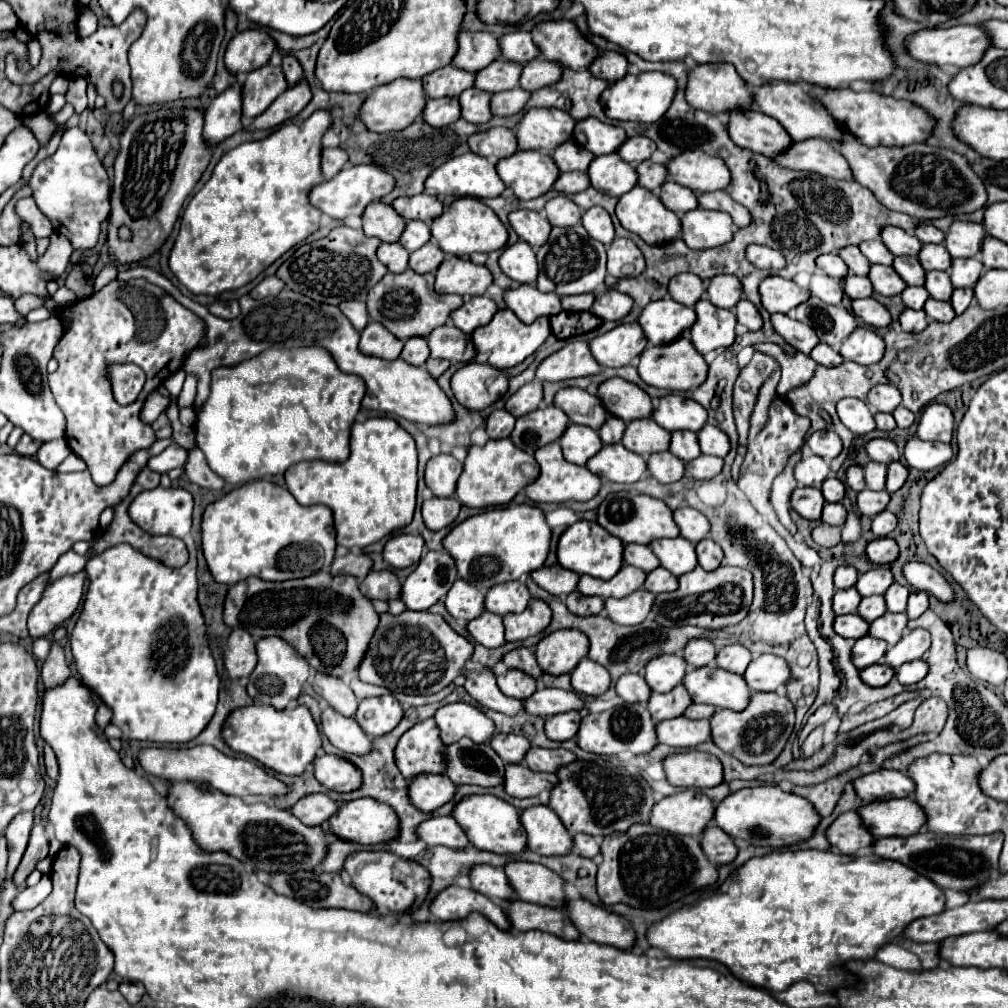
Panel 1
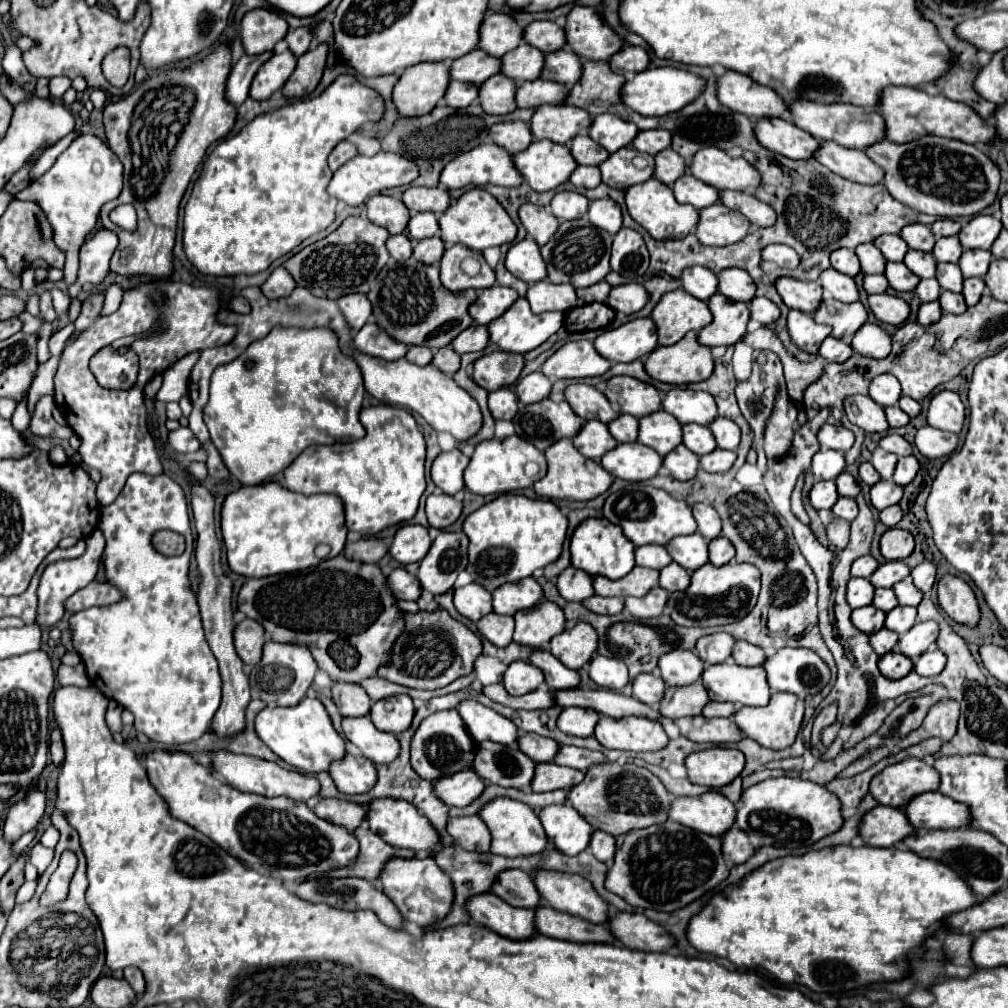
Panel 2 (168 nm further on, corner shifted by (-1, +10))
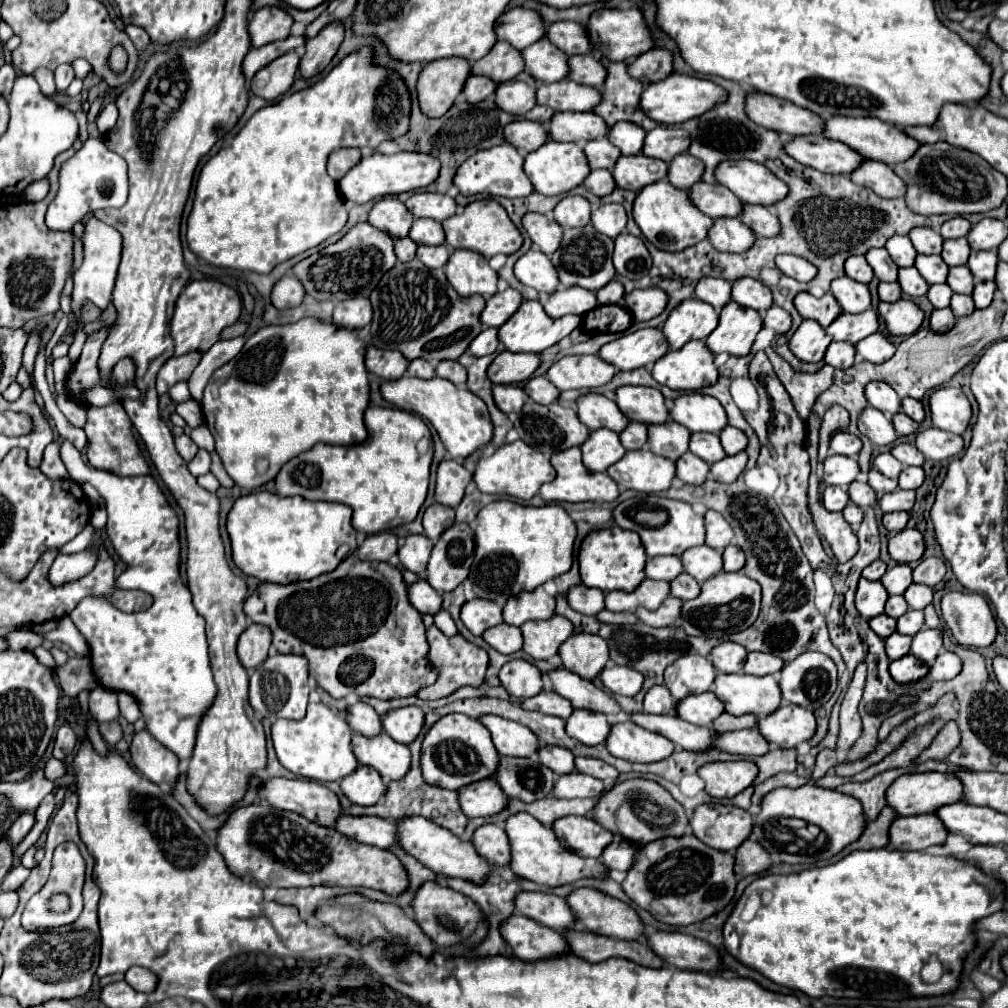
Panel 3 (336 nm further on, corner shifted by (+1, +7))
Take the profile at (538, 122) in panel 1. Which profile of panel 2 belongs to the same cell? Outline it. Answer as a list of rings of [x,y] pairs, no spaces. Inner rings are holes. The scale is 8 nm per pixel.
[[[544,104],[532,116],[532,134],[536,140],[548,138],[558,144],[570,144],[574,136],[588,132],[590,122],[592,116],[582,108]]]

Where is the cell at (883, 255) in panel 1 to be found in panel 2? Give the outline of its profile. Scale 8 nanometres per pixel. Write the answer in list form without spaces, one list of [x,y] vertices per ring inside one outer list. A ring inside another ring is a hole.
[[[882,234],[880,238],[874,240],[874,244],[882,250],[886,260],[890,260],[890,262],[902,262],[908,252],[906,242],[896,234]]]

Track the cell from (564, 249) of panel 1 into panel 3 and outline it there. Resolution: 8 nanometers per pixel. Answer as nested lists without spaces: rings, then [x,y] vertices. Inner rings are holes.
[[[592,225],[586,227],[566,227],[564,237],[556,253],[550,257],[552,265],[558,271],[558,279],[562,287],[584,287],[588,291],[598,291],[614,277],[614,265],[612,265],[612,249],[614,243],[610,237],[598,233]]]

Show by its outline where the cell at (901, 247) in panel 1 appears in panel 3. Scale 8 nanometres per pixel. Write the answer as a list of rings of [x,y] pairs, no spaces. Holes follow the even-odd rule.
[[[914,227],[910,233],[908,233],[914,249],[922,255],[938,255],[940,249],[942,249],[942,237],[940,233],[932,231],[930,227]]]

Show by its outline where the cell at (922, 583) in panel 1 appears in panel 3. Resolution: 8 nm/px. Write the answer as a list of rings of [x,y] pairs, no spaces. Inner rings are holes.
[[[950,591],[942,597],[942,619],[964,647],[988,647],[996,637],[996,621],[978,593]]]

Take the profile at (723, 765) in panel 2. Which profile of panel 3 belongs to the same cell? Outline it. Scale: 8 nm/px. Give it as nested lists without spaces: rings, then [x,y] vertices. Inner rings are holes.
[[[712,761],[698,769],[698,775],[706,783],[706,793],[714,799],[734,797],[748,785],[752,785],[758,767],[754,761]]]

